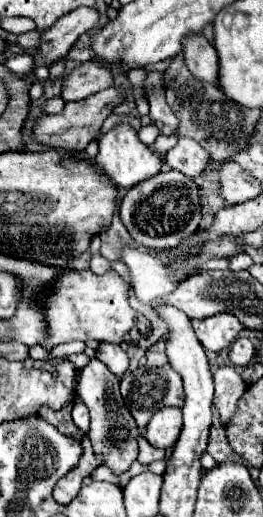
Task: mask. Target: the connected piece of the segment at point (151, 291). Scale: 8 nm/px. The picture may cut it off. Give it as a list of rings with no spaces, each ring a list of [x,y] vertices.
[[[125,248],[123,250],[123,262],[131,270],[133,278],[133,290],[143,300],[147,306],[153,308],[153,300],[161,298],[163,294],[169,294],[175,290],[177,282],[171,282],[167,278],[169,268],[163,266],[155,256],[135,250],[135,248]]]

